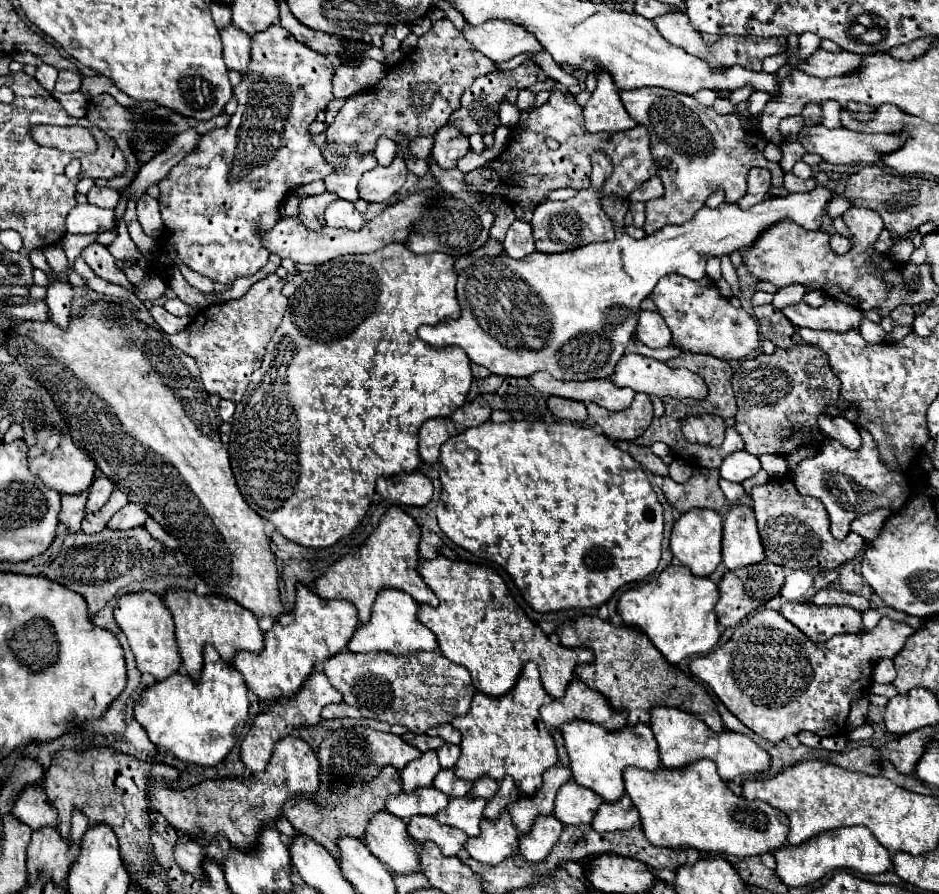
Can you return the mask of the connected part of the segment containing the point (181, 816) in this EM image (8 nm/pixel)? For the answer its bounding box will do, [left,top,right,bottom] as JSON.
[149,736,319,850]

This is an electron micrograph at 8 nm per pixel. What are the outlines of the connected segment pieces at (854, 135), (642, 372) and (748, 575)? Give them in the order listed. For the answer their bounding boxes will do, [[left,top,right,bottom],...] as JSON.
[[799,124,909,164],[611,354,707,400],[715,562,785,628]]

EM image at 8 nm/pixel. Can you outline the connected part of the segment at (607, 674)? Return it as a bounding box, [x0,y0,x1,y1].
[555,614,725,732]

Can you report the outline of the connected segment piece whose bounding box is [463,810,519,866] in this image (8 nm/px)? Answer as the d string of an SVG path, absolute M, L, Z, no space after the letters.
M507 810L499 814L497 820L481 820L481 834L477 838L467 838L463 844L471 858L483 864L501 864L507 856L519 848L519 832L509 820Z

